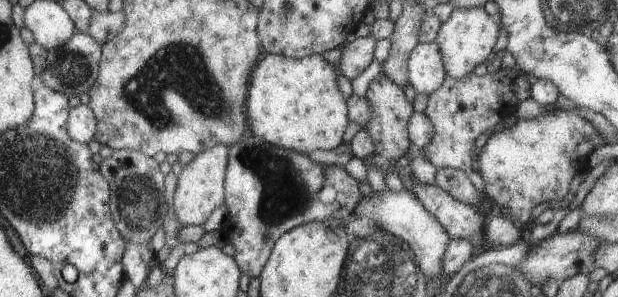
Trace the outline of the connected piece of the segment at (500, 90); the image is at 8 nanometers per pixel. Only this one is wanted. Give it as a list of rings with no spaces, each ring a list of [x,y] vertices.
[[[515,64],[511,68],[499,67],[495,72],[477,76],[466,74],[461,78],[446,76],[442,85],[428,94],[425,109],[434,130],[432,141],[423,149],[424,157],[436,167],[471,170],[471,147],[481,132],[493,132],[493,126],[503,114],[513,114],[515,107],[530,97],[532,78]]]

